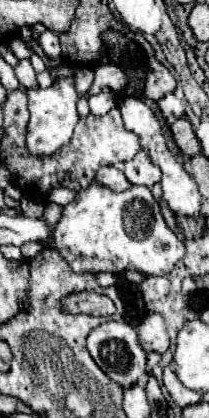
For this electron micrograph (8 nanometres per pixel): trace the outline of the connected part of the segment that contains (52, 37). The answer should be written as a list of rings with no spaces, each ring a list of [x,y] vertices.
[[[45,31],[39,35],[37,43],[41,45],[45,57],[49,59],[61,59],[61,47],[59,47],[59,37],[53,31]]]

